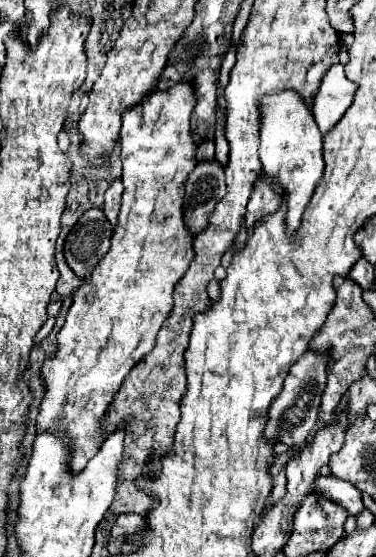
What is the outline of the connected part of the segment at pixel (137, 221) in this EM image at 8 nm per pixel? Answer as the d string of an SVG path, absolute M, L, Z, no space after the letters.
M176 84L164 92L148 94L140 104L124 114L120 130L124 194L110 250L92 270L90 282L84 282L84 286L74 292L66 322L56 336L56 354L44 360L40 370L44 380L44 398L36 416L36 432L58 432L66 436L72 474L78 474L98 452L102 442L100 420L120 390L126 374L154 348L156 334L172 312L174 286L192 262L194 236L186 230L182 218L184 182L196 166L196 144L192 144L190 132L192 104L196 104L196 100L192 100L192 88L188 84Z

